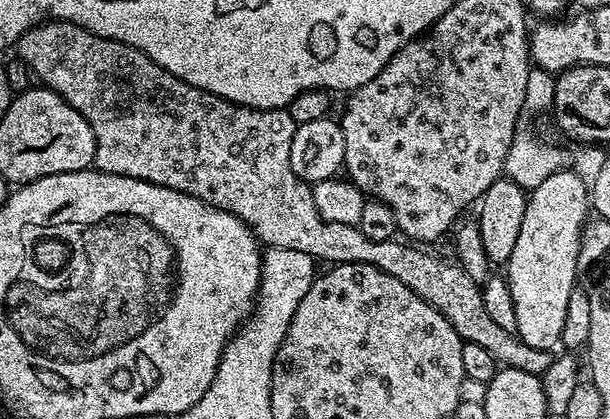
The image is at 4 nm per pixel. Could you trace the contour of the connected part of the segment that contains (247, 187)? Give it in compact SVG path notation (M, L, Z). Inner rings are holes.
M44 21L38 27L29 28L20 38L17 44L18 58L24 59L27 66L31 68L32 76L42 86L50 87L52 91L56 91L60 97L69 105L73 105L73 109L77 109L77 113L81 113L81 117L85 117L85 121L89 121L89 125L95 134L95 162L94 170L104 171L110 175L120 175L121 177L133 177L134 179L144 179L153 185L161 185L169 189L177 189L181 193L189 193L193 197L197 197L201 201L205 201L209 205L221 208L222 211L228 211L237 216L240 221L255 234L255 238L260 244L267 247L280 247L281 249L297 249L297 253L309 253L309 257L313 257L316 261L322 261L324 264L334 265L336 263L371 263L377 269L381 269L381 273L389 273L389 277L397 277L397 281L401 281L401 285L409 285L409 289L413 289L413 293L417 293L417 297L421 297L429 305L433 305L433 309L437 309L437 313L441 313L441 317L445 317L445 321L449 321L449 325L453 325L453 329L459 338L464 343L472 343L473 345L481 345L489 353L493 353L496 364L500 368L512 367L513 369L521 369L525 373L533 373L542 377L549 369L553 358L552 352L545 349L533 349L529 345L525 345L525 341L521 341L515 332L509 329L501 329L501 325L496 325L489 318L489 312L485 310L485 301L480 284L473 281L473 277L469 277L469 273L465 273L463 268L456 265L454 262L446 263L443 259L438 259L435 255L430 255L430 250L424 249L419 245L412 245L410 242L402 241L398 238L386 239L385 241L369 241L369 237L365 237L365 233L361 233L358 225L353 223L327 223L321 217L321 213L317 209L317 201L312 184L303 180L293 171L293 166L290 165L290 149L293 146L293 137L297 122L287 109L278 107L277 109L257 109L256 107L246 107L240 103L234 103L228 99L222 99L219 95L209 93L205 89L197 89L193 85L189 85L185 81L181 81L177 77L173 77L173 73L169 73L161 65L157 65L145 53L141 53L137 49L133 49L129 45L125 45L121 41L113 41L101 37L97 33L93 33L84 27L78 27L75 23L64 23L62 21Z

